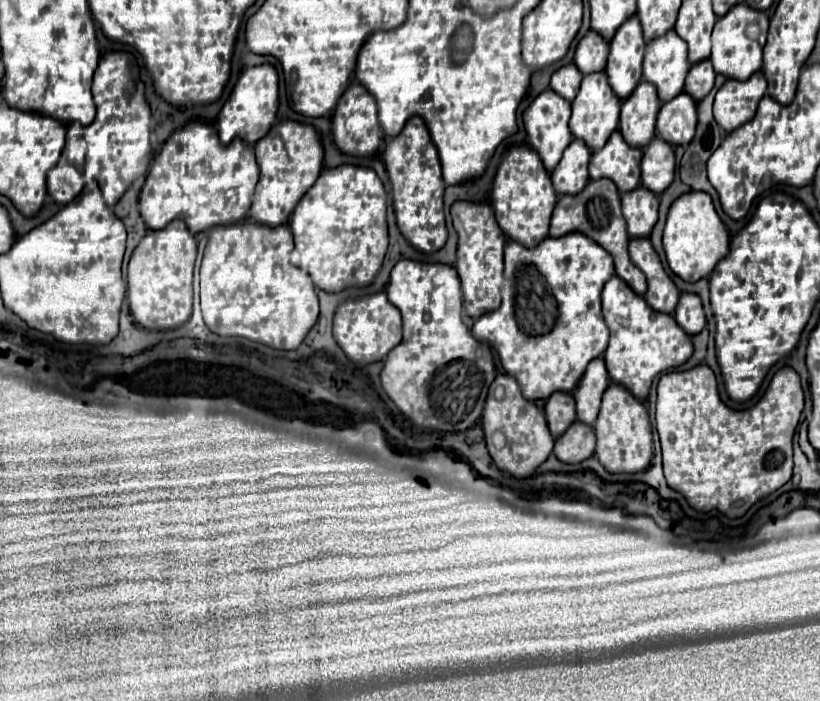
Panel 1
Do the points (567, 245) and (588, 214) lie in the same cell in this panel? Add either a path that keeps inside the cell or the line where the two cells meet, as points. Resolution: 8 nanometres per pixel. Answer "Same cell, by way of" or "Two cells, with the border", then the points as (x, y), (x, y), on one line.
Two cells, with the border (549, 235), (559, 238), (570, 232), (579, 232), (585, 234), (588, 238), (592, 238), (594, 242), (597, 242), (610, 254)

